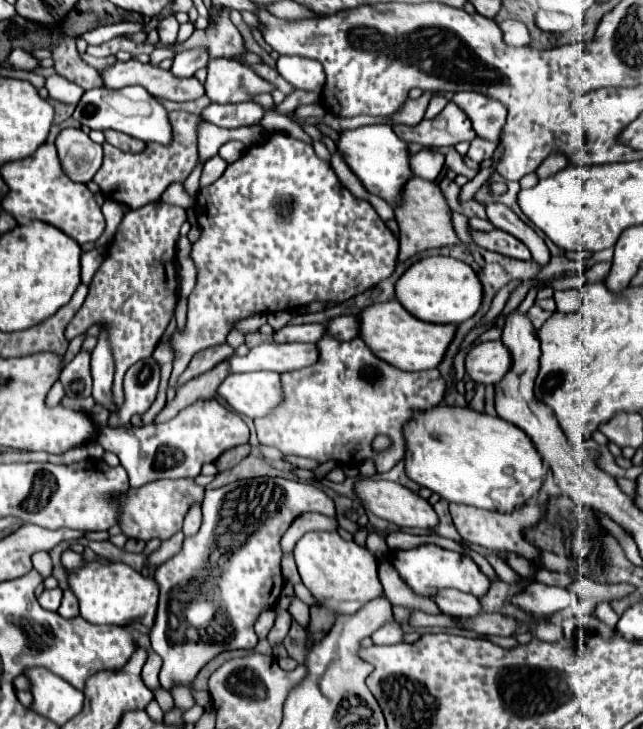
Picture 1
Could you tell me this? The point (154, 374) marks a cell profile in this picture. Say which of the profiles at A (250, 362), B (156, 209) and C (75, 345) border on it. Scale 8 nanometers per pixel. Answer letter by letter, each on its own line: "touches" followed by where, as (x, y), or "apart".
A: apart
B: touches (124, 377)
C: apart

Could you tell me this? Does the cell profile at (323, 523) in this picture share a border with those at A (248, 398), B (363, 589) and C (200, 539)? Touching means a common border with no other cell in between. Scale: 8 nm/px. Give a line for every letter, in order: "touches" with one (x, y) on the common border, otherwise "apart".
A: apart
B: touches (311, 530)
C: touches (296, 519)

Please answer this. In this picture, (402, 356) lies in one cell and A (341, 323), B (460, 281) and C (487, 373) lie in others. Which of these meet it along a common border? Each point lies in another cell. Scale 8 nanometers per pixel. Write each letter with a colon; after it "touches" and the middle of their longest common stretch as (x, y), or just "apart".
A: touches (360, 325)
B: touches (420, 318)
C: apart

